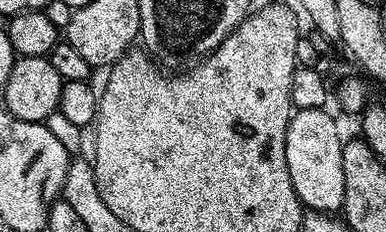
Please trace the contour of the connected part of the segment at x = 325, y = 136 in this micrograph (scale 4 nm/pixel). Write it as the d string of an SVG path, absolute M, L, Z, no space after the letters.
M327 108L297 109L286 127L286 167L301 206L314 213L335 214L343 210L346 182L342 179L344 141Z

